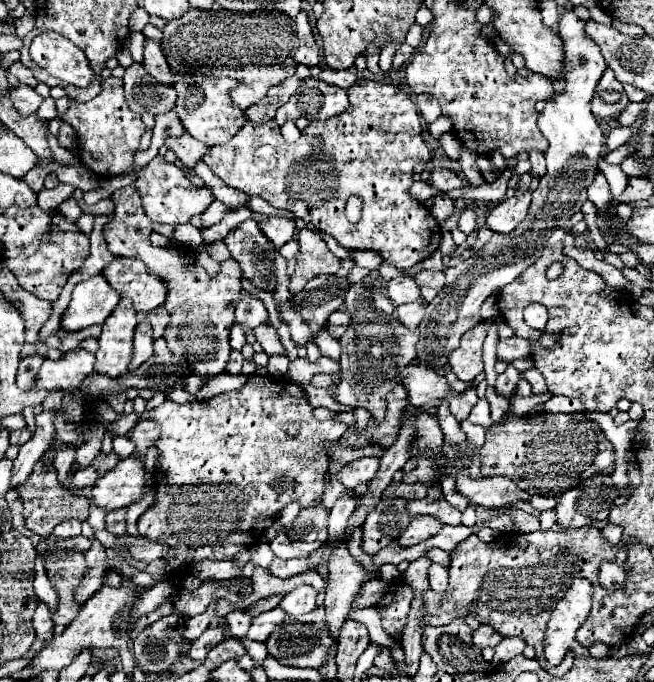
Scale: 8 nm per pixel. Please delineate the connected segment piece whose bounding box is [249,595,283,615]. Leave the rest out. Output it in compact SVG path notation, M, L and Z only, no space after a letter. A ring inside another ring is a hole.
M279 595L279 597L271 597L271 599L263 599L261 603L253 605L249 611L251 611L253 615L259 615L259 613L263 613L263 611L267 611L267 609L273 609L273 607L277 607L281 599L283 599L283 595Z

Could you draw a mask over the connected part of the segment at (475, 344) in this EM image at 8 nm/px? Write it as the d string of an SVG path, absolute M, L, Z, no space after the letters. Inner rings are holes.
M497 321L477 323L473 327L473 331L467 331L467 335L463 335L461 345L449 355L449 363L453 367L453 373L461 381L473 381L483 371L481 345L483 345L483 339L487 337L487 331L493 323L497 323Z

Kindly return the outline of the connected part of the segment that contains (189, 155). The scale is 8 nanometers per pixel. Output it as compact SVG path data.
M187 133L181 135L179 139L167 141L167 147L173 149L175 155L177 155L177 159L181 159L181 163L185 167L189 167L189 169L193 169L203 159L205 151L209 149L209 147L203 147L203 143L199 143L195 137L191 137Z

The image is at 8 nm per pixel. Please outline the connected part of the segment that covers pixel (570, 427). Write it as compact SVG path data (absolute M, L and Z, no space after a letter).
M535 413L523 417L509 417L505 423L493 423L487 429L487 439L481 447L481 477L503 475L517 483L519 489L525 489L531 495L549 495L559 497L563 491L575 487L581 479L595 473L613 473L613 445L603 435L601 427L587 417L587 413Z

